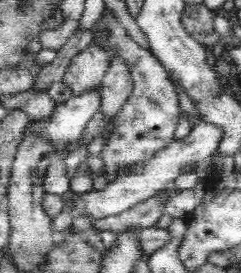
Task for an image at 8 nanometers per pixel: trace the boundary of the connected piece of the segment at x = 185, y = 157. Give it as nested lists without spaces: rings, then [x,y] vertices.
[[[198,120],[189,135],[183,139],[175,140],[169,148],[159,152],[153,160],[141,164],[133,174],[111,182],[101,191],[93,190],[85,196],[77,195],[76,199],[71,198],[74,214],[89,214],[89,216],[95,218],[114,215],[147,200],[147,198],[151,198],[157,190],[171,183],[183,165],[187,163],[195,165],[217,151],[221,140],[223,140],[223,132],[225,132],[225,129],[221,125]]]

